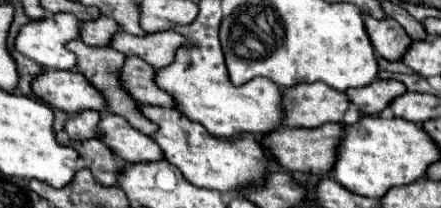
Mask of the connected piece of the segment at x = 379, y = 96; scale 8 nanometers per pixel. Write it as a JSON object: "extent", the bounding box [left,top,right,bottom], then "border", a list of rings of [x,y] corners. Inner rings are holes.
{"extent":[345,79,407,115],"border":[[[375,79],[373,83],[361,87],[361,89],[347,89],[345,95],[353,105],[359,107],[363,115],[377,115],[383,111],[391,99],[397,95],[403,95],[407,89],[401,81],[395,79]]]}

